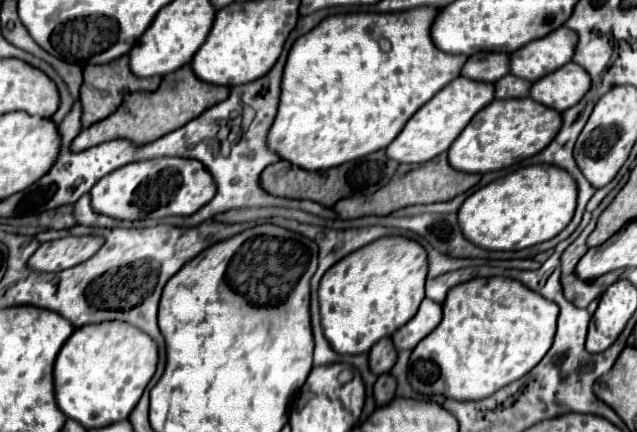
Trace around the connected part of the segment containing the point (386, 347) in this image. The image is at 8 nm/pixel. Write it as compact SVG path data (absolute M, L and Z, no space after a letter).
M383 337L369 351L369 367L375 375L381 375L383 371L391 371L395 361L397 361L397 349L395 349L391 337Z

